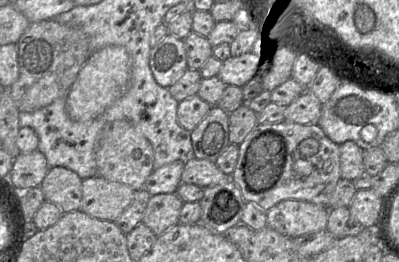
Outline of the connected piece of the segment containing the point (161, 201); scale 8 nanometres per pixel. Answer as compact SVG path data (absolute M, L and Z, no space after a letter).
M176 193L151 195L142 223L160 236L179 223L183 203Z

